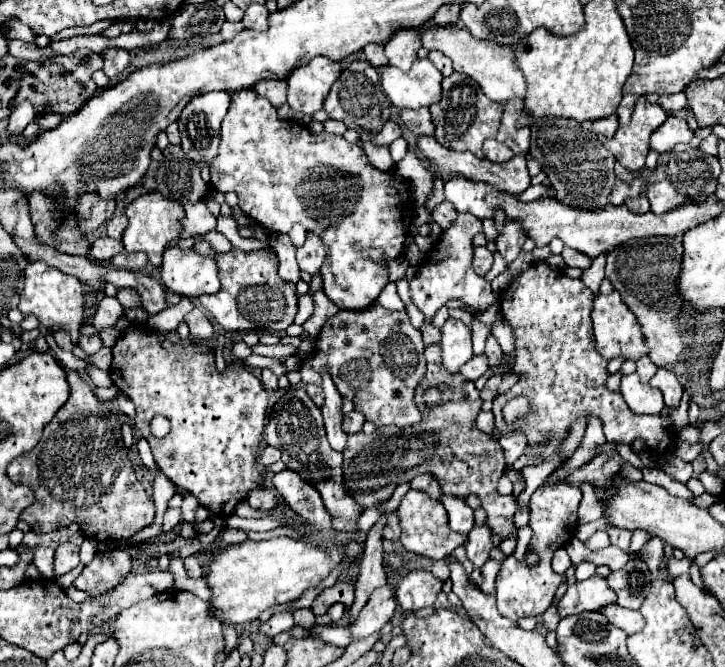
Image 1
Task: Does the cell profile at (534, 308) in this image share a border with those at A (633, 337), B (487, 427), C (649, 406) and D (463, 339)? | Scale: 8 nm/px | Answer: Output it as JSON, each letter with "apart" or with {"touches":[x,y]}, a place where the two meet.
{"A":{"touches":[593,331]},"B":{"touches":[494,423]},"C":{"touches":[632,410]},"D":"apart"}

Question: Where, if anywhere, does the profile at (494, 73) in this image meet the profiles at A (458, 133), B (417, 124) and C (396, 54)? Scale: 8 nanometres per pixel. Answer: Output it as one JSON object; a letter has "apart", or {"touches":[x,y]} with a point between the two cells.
{"A":{"touches":[478,86]},"B":"apart","C":{"touches":[421,38]}}

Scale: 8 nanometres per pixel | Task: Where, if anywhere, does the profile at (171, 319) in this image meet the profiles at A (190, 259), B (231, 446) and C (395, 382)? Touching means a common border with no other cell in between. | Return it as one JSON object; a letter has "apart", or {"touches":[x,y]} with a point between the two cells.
{"A":{"touches":[188,297]},"B":{"touches":[151,331]},"C":"apart"}

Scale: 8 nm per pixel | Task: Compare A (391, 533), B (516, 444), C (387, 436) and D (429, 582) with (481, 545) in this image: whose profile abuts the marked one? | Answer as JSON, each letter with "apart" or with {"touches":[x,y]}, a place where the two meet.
{"A":"apart","B":"apart","C":{"touches":[490,526]},"D":"apart"}

